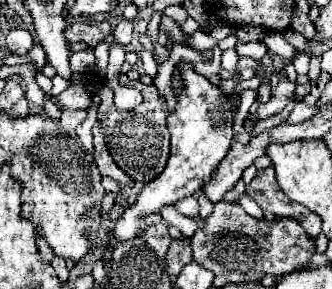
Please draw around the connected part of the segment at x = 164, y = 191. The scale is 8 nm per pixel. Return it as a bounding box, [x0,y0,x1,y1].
[114,63,234,241]

